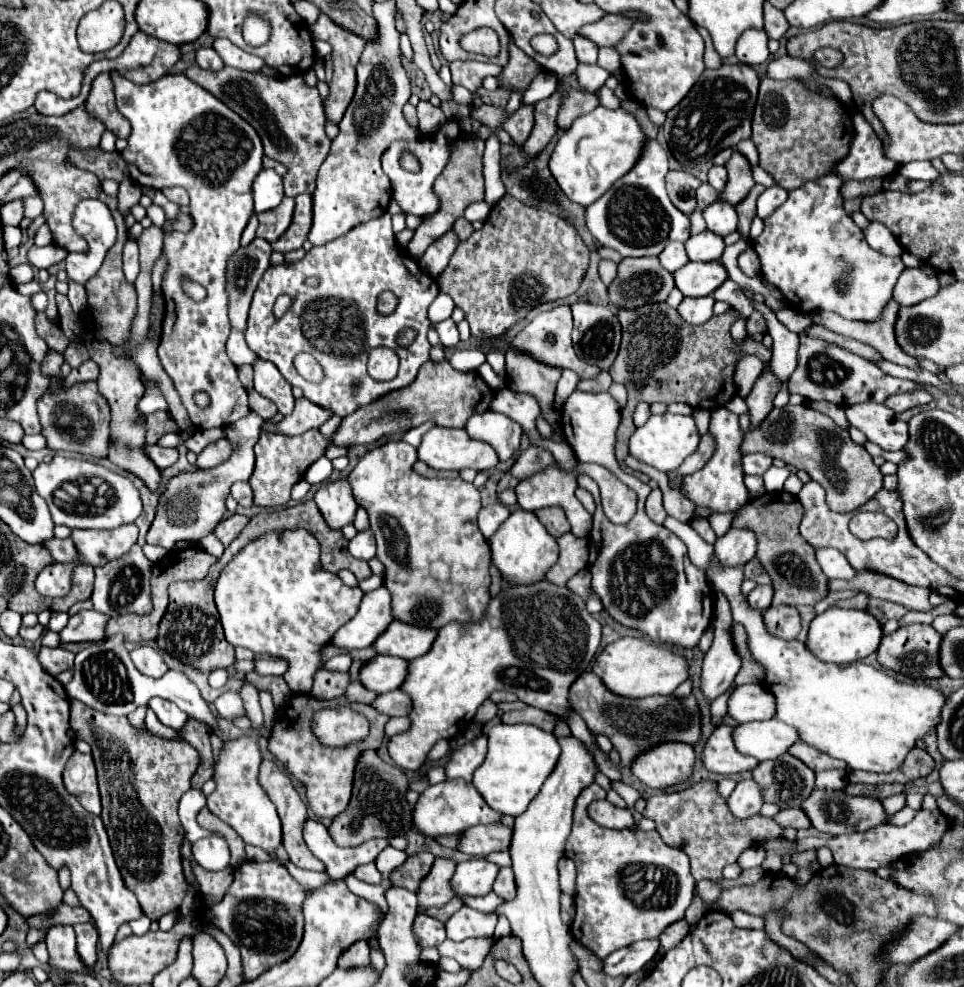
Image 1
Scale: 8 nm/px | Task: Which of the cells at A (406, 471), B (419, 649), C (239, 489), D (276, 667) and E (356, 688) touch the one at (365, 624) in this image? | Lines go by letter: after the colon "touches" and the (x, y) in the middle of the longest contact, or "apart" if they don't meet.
A: touches (391, 600)
B: touches (383, 632)
C: apart
D: apart
E: apart

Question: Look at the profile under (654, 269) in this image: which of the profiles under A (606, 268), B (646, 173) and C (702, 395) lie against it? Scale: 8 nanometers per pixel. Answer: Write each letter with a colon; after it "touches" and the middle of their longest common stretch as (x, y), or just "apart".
A: touches (615, 277)
B: touches (640, 256)
C: touches (641, 305)

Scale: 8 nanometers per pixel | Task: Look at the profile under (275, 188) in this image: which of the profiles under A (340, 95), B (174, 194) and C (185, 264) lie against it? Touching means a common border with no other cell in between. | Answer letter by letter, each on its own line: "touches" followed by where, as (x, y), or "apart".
A: apart
B: apart
C: touches (251, 190)

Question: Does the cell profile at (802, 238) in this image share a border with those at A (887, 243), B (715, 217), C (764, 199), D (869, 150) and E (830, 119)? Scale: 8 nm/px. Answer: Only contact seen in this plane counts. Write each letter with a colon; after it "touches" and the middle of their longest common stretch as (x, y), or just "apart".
A: touches (876, 249)
B: apart
C: touches (778, 205)
D: touches (840, 174)
E: touches (810, 179)

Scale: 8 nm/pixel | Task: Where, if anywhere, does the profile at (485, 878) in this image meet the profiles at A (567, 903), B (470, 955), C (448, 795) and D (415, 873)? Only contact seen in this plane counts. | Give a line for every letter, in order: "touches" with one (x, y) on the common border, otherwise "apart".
A: apart
B: apart
C: apart
D: apart

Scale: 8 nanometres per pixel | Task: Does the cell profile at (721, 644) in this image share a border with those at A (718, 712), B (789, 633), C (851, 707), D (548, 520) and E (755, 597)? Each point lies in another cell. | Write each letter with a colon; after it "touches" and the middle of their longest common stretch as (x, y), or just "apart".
A: touches (722, 693)
B: apart
C: touches (728, 600)
D: apart
E: apart

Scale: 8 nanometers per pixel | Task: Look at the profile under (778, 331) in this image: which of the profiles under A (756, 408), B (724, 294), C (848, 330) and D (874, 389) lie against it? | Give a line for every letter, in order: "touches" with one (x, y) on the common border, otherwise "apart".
A: touches (778, 386)
B: touches (748, 299)
C: apart
D: touches (797, 364)

